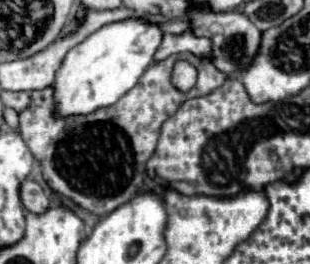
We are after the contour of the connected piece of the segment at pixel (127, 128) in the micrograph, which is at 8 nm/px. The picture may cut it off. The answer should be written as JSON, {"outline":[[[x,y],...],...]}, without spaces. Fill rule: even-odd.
{"outline":[[[191,52],[173,54],[161,62],[153,62],[139,82],[121,96],[115,104],[99,108],[91,114],[55,116],[53,86],[31,92],[31,104],[19,112],[19,132],[33,156],[41,162],[43,178],[51,190],[71,198],[81,208],[93,214],[109,214],[129,202],[143,186],[145,162],[151,158],[161,124],[193,96],[209,94],[227,80],[227,74],[217,70],[209,58],[199,58]],[[177,60],[189,60],[197,72],[197,86],[189,92],[179,92],[171,86],[171,68]]]}

